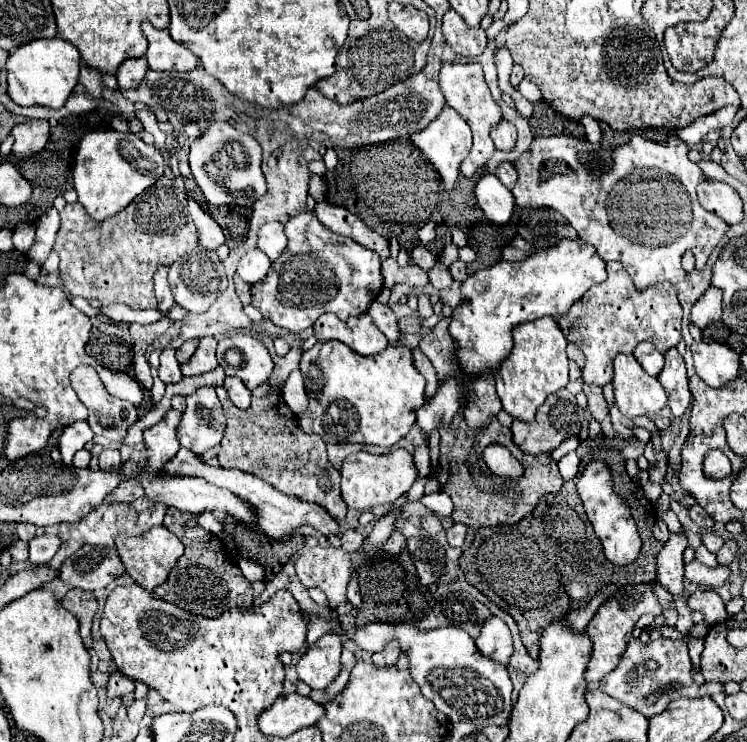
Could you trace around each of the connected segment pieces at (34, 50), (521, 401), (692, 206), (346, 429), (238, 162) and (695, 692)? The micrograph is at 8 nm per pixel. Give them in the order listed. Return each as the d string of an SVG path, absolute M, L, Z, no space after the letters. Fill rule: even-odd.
M38 39L24 47L18 47L6 65L8 71L8 95L14 103L30 107L30 105L46 105L52 109L60 109L70 93L74 91L80 75L80 53L78 49L60 39Z
M540 317L528 325L516 325L512 329L514 347L494 373L496 391L502 399L502 407L516 419L532 421L536 409L544 403L550 393L566 387L568 383L568 357L566 339L552 317Z
M552 135L552 137L536 137L528 151L516 159L518 181L514 185L514 197L522 209L530 207L548 207L562 213L568 223L578 231L586 243L592 243L598 255L604 261L620 261L624 269L630 273L636 287L644 289L652 283L670 281L672 285L680 283L680 257L686 249L690 249L696 257L696 269L702 269L708 261L710 251L722 241L728 231L728 225L710 215L696 199L696 185L704 179L698 163L688 159L688 145L670 135L666 143L654 143L642 139L640 135L632 135L632 141L616 147L612 151L612 167L604 169L602 173L588 171L586 159L590 157L586 149L586 141L566 137L566 135Z
M340 341L316 343L302 355L300 371L304 375L308 409L298 415L302 431L316 433L326 445L332 443L370 443L380 447L392 447L398 439L406 437L416 421L414 411L424 405L424 377L414 369L408 347L386 347L378 355L362 357Z
M212 121L208 129L190 145L190 169L212 205L242 205L250 207L266 191L266 181L260 169L260 145L248 133L234 129L226 121Z
M632 639L626 655L620 659L620 665L602 679L600 691L626 703L628 707L640 711L648 719L666 711L668 703L680 697L706 697L720 693L724 689L722 683L696 683L690 675L690 657L684 641L676 639L656 639L650 643L640 643L640 639Z

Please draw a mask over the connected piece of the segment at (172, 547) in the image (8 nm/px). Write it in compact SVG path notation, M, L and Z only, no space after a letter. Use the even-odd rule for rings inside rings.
M154 527L146 535L118 533L116 547L118 547L122 561L126 563L128 575L146 591L154 591L160 583L164 583L164 579L168 577L168 571L176 565L176 561L184 553L184 545L180 543L180 539L172 531L168 531L166 527Z

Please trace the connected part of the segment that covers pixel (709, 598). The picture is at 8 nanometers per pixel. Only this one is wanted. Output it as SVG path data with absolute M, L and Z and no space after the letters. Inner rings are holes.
M696 591L688 597L688 605L694 611L704 613L704 621L710 623L722 623L728 619L728 613L724 609L724 603L716 591Z

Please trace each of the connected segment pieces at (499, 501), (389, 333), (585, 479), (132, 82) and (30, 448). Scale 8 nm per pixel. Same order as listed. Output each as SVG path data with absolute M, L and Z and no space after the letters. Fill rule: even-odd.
M458 411L456 417L450 421L448 427L440 425L440 473L438 473L438 485L440 491L450 495L454 503L452 519L458 523L468 525L472 531L478 531L480 527L496 527L496 525L514 525L522 517L526 517L538 499L546 493L556 493L562 489L562 477L558 473L558 465L552 459L550 453L540 453L540 455L530 455L518 449L518 445L512 439L512 433L508 427L502 427L498 419L490 419L488 427L482 429L470 429ZM446 429L456 429L456 431L446 431ZM490 443L500 443L510 449L510 453L520 459L524 467L524 475L520 481L508 481L500 479L494 475L486 463L484 463L484 449Z
M374 301L372 307L368 309L368 315L372 315L376 327L388 337L390 343L398 343L402 339L402 333L398 329L398 319L388 305L380 305L378 301Z
M602 459L590 461L586 465L586 469L582 471L578 483L576 483L576 491L578 497L582 499L584 511L594 527L596 537L602 541L604 547L604 555L610 563L614 565L628 565L638 557L638 551L642 547L638 531L636 531L636 523L632 523L632 515L630 515L630 507L626 507L626 503L622 501L622 497L612 489L612 475L608 465Z
M136 57L136 59L126 59L118 71L116 71L116 79L118 79L118 87L120 89L134 89L140 85L140 81L144 79L144 73L148 71L146 59L144 57Z
M36 417L12 419L8 423L6 457L14 461L34 451L40 451L42 447L46 447L50 433L52 433L52 427L46 425L44 419L36 419Z

